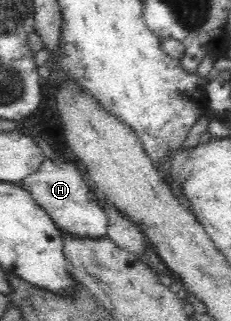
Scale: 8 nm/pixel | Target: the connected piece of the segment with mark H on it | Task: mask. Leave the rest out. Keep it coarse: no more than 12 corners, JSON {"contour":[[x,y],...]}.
{"contour":[[44,156],[22,182],[60,232],[107,236],[77,161]]}

